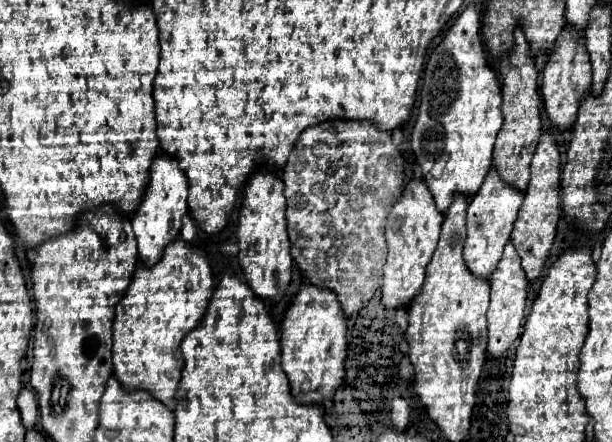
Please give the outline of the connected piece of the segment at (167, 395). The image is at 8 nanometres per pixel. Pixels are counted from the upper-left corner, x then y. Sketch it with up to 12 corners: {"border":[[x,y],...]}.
{"border":[[182,239],[136,267],[114,377],[174,411],[180,343],[206,315],[206,255]]}

